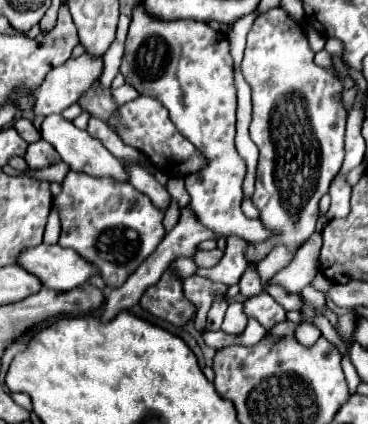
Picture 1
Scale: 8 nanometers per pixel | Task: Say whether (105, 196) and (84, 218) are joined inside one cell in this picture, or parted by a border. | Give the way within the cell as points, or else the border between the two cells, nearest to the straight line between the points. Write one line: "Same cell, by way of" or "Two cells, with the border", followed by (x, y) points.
Same cell, by way of (82, 213)

